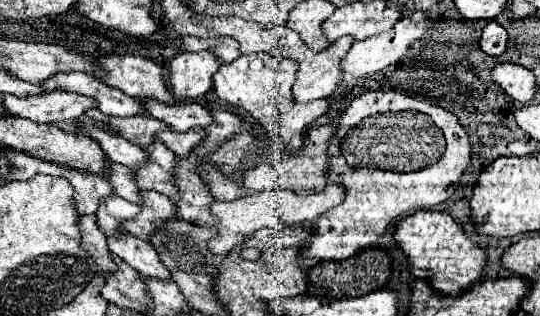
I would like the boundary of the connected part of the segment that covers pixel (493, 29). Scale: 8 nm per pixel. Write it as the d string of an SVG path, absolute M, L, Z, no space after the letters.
M488 22L486 28L482 30L480 48L488 56L500 56L506 50L506 42L508 42L508 32L498 22Z

